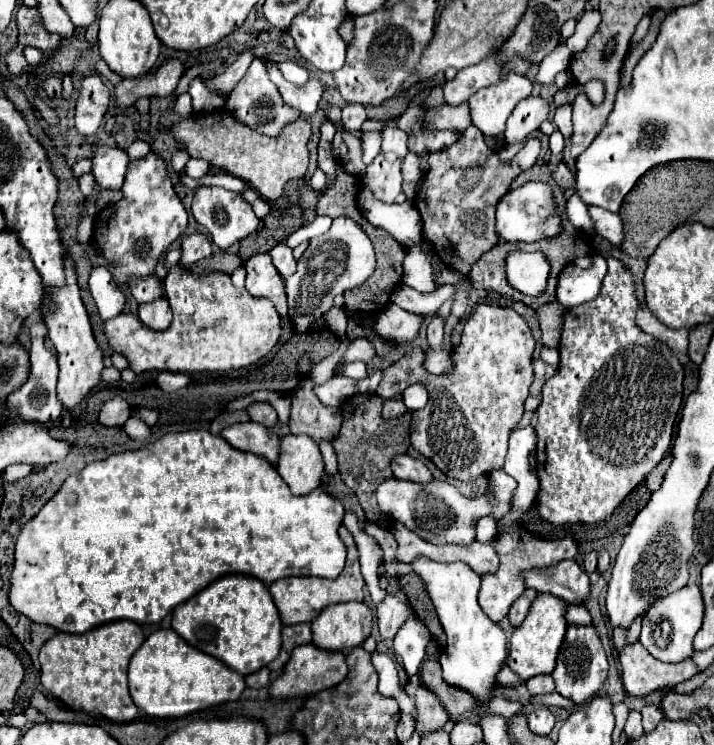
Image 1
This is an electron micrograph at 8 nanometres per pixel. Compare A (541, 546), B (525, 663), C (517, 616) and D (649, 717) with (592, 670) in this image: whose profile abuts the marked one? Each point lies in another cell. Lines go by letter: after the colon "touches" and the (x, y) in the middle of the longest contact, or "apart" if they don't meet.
A: apart
B: touches (559, 649)
C: apart
D: apart

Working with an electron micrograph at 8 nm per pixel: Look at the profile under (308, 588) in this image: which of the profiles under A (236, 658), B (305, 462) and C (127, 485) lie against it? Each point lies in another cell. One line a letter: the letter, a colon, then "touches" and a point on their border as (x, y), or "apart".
A: touches (275, 606)
B: apart
C: touches (318, 576)

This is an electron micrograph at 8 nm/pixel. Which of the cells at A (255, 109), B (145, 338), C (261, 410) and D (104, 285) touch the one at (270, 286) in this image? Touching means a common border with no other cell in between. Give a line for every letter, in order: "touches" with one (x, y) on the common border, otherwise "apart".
A: apart
B: touches (266, 297)
C: apart
D: apart

